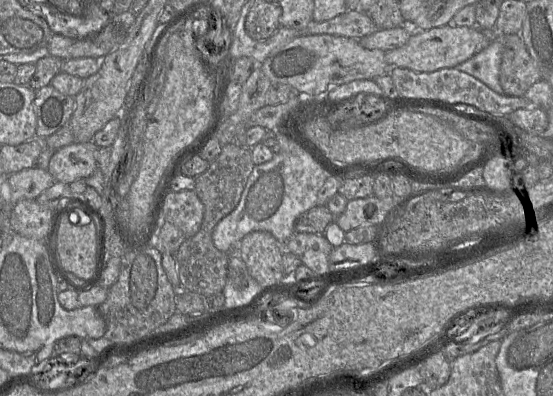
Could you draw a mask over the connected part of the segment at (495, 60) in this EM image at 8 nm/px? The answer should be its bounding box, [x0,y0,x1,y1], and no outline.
[455,26,507,94]

